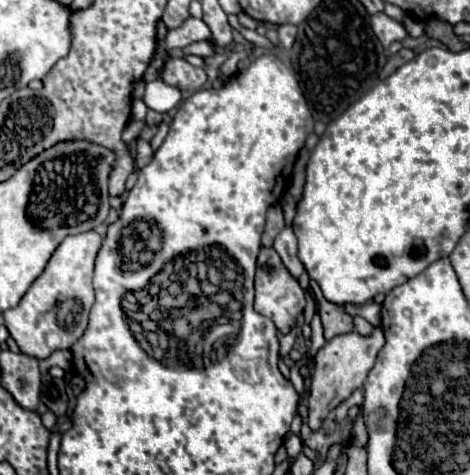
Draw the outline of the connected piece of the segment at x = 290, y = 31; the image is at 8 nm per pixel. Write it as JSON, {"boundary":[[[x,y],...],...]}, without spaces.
{"boundary":[[[282,24],[278,26],[278,36],[280,36],[280,44],[290,50],[290,46],[294,44],[294,38],[296,38],[296,26],[294,24]]]}

